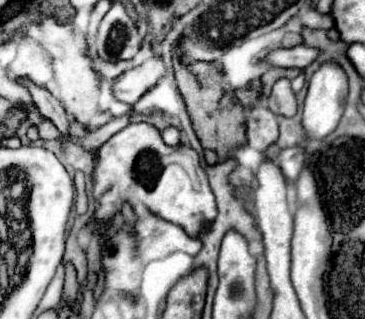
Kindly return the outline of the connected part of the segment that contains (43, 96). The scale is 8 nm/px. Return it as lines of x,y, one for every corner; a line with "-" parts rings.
25,82
25,86
31,92
31,96
33,96
37,108
39,108
41,116
45,116
47,120
51,120
57,126
57,130
61,132
61,136
63,136
61,142
69,142
67,140
67,136
69,136
69,122
65,118
65,110
61,108
61,104
47,90
37,88
35,84
29,84
29,82

